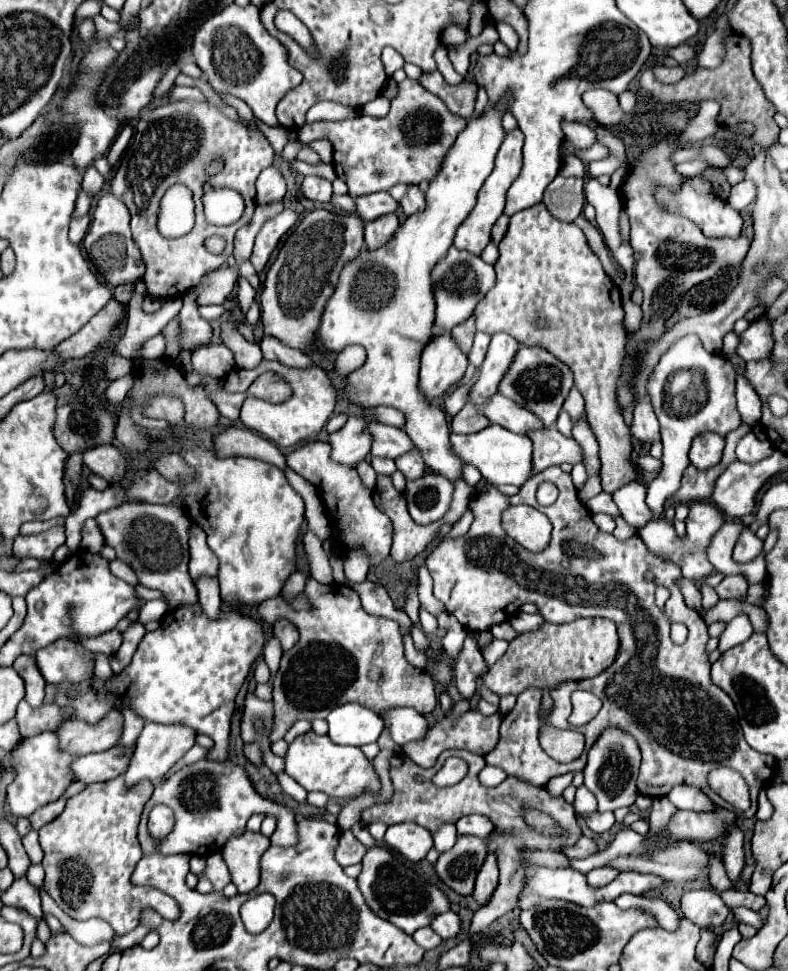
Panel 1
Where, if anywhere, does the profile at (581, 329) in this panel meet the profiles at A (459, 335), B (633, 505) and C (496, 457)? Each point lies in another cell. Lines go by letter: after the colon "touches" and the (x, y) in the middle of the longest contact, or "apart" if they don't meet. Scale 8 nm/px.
A: touches (475, 324)
B: touches (625, 484)
C: apart

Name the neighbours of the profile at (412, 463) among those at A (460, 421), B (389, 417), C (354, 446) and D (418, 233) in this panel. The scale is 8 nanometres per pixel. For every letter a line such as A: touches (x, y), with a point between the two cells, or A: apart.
A: apart
B: apart
C: apart
D: touches (421, 458)

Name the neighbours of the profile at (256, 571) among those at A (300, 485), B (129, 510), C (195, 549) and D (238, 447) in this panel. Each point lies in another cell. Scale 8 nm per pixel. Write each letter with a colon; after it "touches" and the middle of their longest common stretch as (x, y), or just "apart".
A: touches (298, 494)
B: touches (133, 501)
C: touches (208, 544)
D: touches (247, 456)

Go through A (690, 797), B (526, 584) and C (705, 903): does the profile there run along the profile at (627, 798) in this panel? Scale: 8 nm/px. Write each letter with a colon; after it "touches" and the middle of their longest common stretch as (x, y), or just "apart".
A: apart
B: touches (629, 735)
C: apart

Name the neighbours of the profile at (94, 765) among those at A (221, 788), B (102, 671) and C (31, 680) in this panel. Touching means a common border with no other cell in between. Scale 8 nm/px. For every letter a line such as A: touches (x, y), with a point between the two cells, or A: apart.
A: apart
B: apart
C: apart

